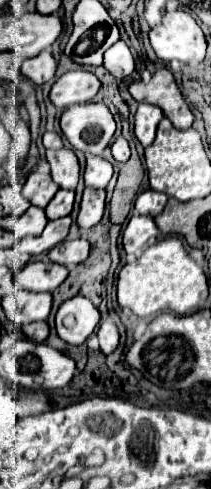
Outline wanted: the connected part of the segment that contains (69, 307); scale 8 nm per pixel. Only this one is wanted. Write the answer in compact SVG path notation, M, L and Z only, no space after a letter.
M85 296L65 300L55 316L57 334L67 344L83 344L99 324L99 310Z

